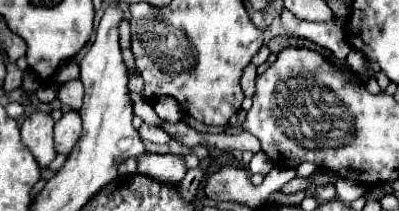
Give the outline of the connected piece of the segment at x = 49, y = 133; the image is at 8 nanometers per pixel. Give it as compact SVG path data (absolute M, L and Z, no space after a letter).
M33 110L21 126L21 142L45 170L57 156L53 146L53 118L47 110Z

